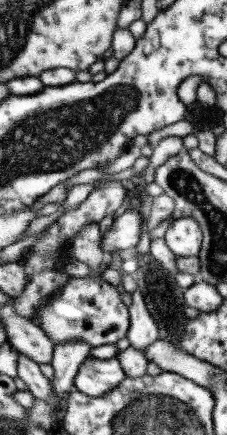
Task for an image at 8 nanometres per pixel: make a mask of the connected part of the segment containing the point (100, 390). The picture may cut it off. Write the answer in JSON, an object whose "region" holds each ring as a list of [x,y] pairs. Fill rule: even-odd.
{"region":[[[90,356],[80,368],[76,386],[78,386],[78,392],[90,394],[94,398],[104,398],[112,390],[118,390],[120,382],[124,380],[126,380],[126,374],[118,362],[118,356],[110,360],[96,360]]]}

